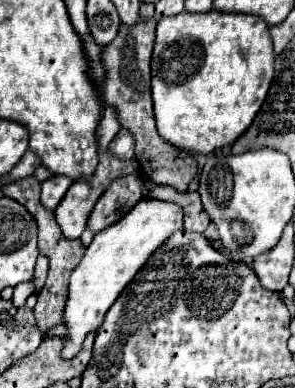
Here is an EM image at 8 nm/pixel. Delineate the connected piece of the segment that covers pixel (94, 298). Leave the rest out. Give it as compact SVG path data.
M141 200L127 216L125 220L115 222L111 228L105 228L103 232L93 236L93 242L87 246L81 262L77 264L77 268L71 272L71 282L69 282L69 294L67 294L67 302L65 302L65 310L63 310L63 324L67 326L65 332L65 346L61 350L61 358L63 360L71 360L79 354L83 340L87 338L87 334L97 332L99 326L103 324L103 318L107 314L107 310L111 308L111 304L117 300L117 296L123 292L123 288L133 280L133 276L143 268L143 264L147 262L147 258L175 232L183 228L183 210L177 204L171 202L161 202L161 200Z

